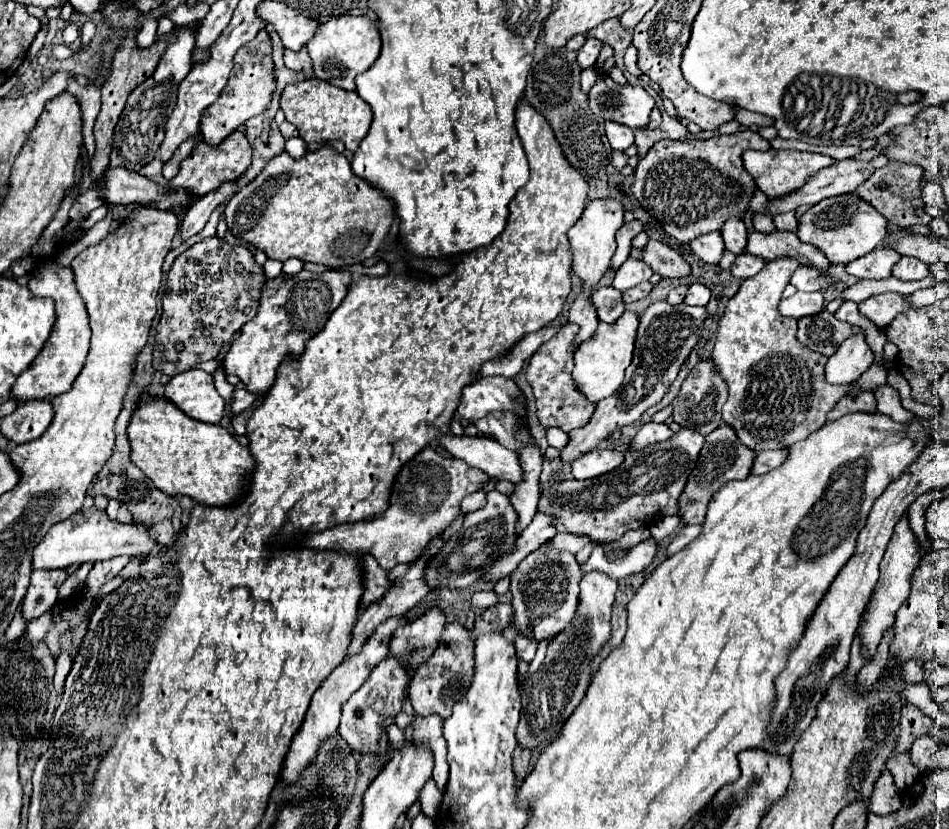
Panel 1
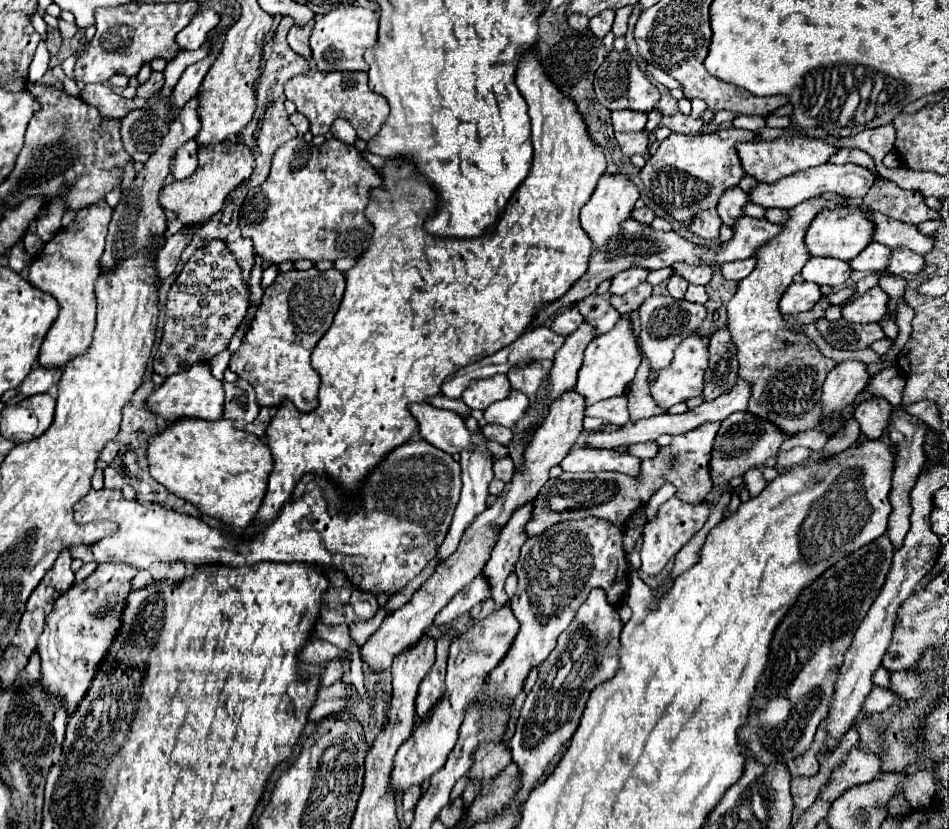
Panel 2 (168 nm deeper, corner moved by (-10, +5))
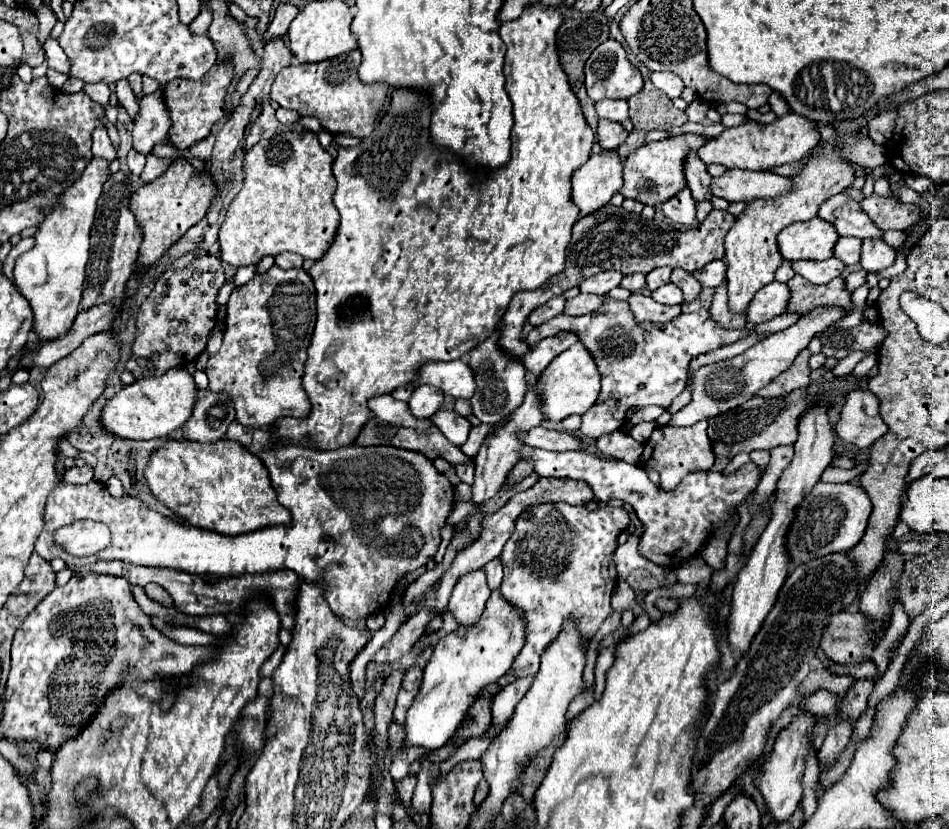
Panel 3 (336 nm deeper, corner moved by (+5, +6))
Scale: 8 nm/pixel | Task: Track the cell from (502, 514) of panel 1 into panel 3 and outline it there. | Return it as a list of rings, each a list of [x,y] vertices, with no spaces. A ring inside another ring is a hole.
[[[456,465],[456,475],[462,483],[474,483],[474,465]]]

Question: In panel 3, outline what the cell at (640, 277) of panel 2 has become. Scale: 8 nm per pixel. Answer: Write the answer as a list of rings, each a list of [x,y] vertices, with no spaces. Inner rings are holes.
[[[602,271],[596,273],[592,277],[588,277],[586,281],[580,283],[580,291],[582,293],[596,293],[596,295],[606,295],[612,287],[618,287],[622,281],[622,273],[616,271]]]

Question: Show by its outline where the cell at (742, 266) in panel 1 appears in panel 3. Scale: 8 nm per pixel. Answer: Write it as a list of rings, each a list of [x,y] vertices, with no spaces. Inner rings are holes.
[[[712,261],[706,267],[702,267],[694,277],[704,285],[704,287],[718,287],[720,283],[726,281],[726,263],[724,261]]]

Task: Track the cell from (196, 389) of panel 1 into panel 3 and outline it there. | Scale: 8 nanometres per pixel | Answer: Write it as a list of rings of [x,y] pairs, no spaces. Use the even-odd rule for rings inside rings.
[[[168,369],[162,377],[150,377],[150,379],[138,379],[132,385],[118,391],[106,405],[102,413],[102,423],[106,431],[116,433],[124,439],[154,439],[154,437],[168,437],[188,417],[192,417],[192,405],[196,405],[196,393],[198,387],[194,383],[194,377],[184,369]]]

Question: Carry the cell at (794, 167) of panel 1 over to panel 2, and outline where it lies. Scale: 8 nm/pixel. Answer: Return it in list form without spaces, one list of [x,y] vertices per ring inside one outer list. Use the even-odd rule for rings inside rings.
[[[781,136],[775,140],[753,140],[753,142],[739,142],[735,146],[737,156],[741,160],[743,170],[757,178],[759,182],[775,182],[783,176],[795,174],[799,170],[807,170],[811,166],[819,166],[825,164],[829,160],[831,154],[837,152],[837,148],[825,140],[819,138],[805,138],[805,136]]]

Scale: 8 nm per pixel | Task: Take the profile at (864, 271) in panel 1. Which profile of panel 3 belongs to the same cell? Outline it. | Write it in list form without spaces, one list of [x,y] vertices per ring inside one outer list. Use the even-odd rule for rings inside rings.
[[[840,237],[834,247],[834,257],[838,257],[844,265],[860,263],[860,245],[862,241],[856,237]]]

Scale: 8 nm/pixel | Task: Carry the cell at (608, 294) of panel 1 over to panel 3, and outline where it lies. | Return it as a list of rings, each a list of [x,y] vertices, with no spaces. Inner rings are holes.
[[[560,331],[554,339],[544,339],[538,345],[534,345],[530,353],[524,357],[524,367],[528,369],[528,373],[540,375],[552,363],[554,357],[558,357],[562,351],[572,347],[576,341],[578,339],[574,337],[574,333]]]

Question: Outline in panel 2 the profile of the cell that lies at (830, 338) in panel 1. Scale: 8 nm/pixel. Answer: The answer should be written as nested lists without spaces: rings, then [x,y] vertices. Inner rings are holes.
[[[821,318],[815,324],[821,336],[833,348],[839,348],[839,350],[863,350],[863,348],[869,348],[873,342],[885,338],[885,332],[879,324],[855,326],[851,322],[843,322],[841,318],[835,322]]]

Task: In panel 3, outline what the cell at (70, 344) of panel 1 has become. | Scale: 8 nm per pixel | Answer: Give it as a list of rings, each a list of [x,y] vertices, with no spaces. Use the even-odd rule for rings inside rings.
[[[92,159],[82,177],[64,191],[64,195],[60,197],[60,205],[56,205],[40,223],[40,229],[34,235],[36,245],[16,259],[14,283],[34,309],[32,331],[40,341],[64,337],[80,311],[78,307],[86,275],[84,271],[90,255],[90,229],[96,215],[96,201],[106,179],[108,163],[104,159]]]

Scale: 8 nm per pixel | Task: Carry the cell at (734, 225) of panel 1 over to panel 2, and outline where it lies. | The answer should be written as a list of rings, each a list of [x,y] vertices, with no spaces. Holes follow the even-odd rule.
[[[733,186],[729,190],[725,190],[717,202],[717,212],[719,212],[719,218],[727,224],[727,226],[733,226],[735,224],[735,218],[739,218],[743,214],[743,204],[749,202],[747,194],[739,188],[739,186]]]

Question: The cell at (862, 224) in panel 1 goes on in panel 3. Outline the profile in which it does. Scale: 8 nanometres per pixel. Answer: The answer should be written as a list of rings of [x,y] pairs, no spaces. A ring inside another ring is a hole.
[[[814,217],[812,221],[798,221],[788,225],[778,235],[778,249],[784,259],[828,259],[832,257],[832,249],[838,241],[836,229],[828,225],[828,221]]]

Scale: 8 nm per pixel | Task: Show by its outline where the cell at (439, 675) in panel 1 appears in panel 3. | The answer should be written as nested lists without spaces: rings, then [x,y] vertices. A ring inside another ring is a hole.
[[[418,665],[410,667],[408,673],[404,675],[402,689],[398,693],[398,701],[396,701],[396,709],[394,709],[394,721],[398,721],[400,725],[404,725],[406,711],[412,705],[418,689],[420,689],[420,683],[422,683],[422,667],[418,667]]]

